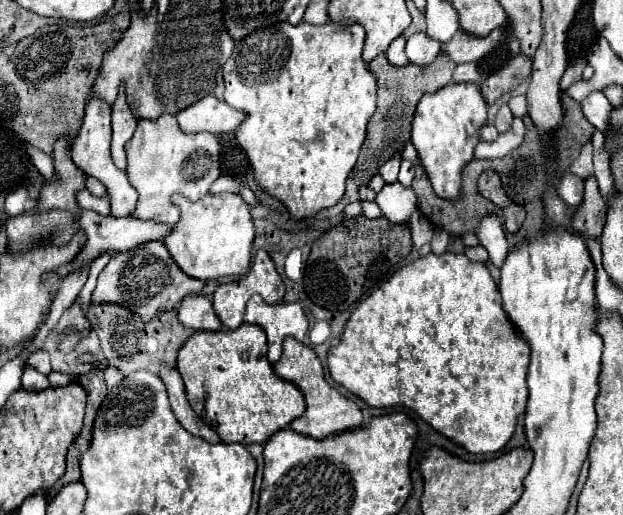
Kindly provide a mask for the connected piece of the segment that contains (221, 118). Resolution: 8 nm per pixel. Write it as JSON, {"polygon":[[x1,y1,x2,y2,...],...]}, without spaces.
{"polygon":[[207,95,177,113,177,121,185,133,229,133,235,131,243,119,243,111,229,107,225,101,217,101,215,95]]}

